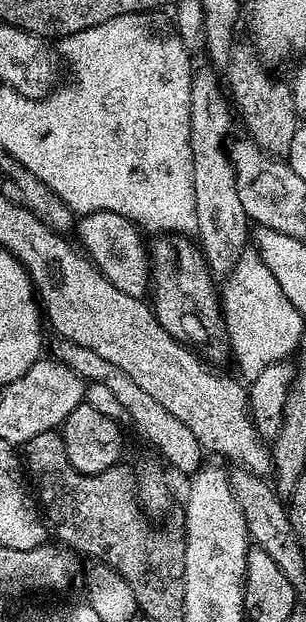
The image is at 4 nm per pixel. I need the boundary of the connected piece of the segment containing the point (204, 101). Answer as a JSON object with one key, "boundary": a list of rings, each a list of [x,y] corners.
{"boundary":[[[198,72],[193,74],[193,79],[190,88],[190,146],[194,168],[192,183],[196,187],[196,237],[206,257],[206,266],[215,278],[222,279],[234,268],[235,261],[248,245],[248,218],[244,211],[244,203],[240,203],[240,191],[236,189],[238,173],[230,162],[228,140],[226,141],[226,136],[230,133],[230,124],[236,121],[236,117],[220,81],[218,86],[218,81],[212,74]]]}

